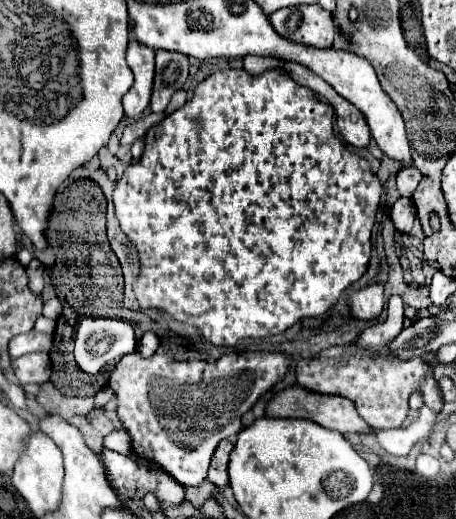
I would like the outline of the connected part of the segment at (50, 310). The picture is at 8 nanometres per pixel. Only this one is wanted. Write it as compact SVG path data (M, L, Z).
M51 298L47 302L43 302L43 316L57 320L57 316L61 314L61 302L57 298Z

